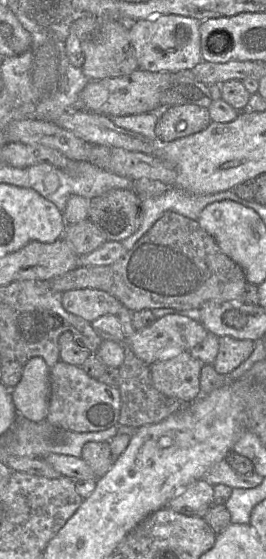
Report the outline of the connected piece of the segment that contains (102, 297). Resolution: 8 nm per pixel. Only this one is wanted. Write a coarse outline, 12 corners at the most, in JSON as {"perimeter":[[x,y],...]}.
{"perimeter":[[99,289],[63,293],[63,308],[92,322],[123,304]]}

